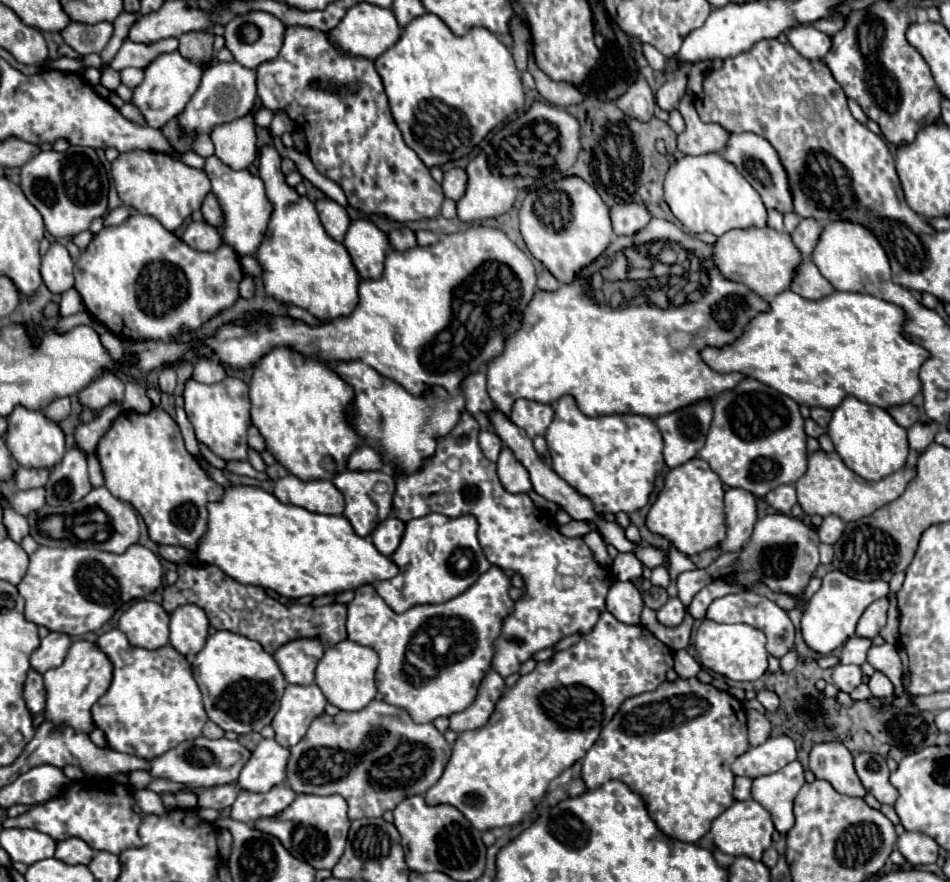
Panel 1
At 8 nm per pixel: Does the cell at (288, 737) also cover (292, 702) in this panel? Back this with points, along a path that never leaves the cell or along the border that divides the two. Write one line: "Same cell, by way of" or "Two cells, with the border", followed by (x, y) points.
Same cell, by way of (280, 721)

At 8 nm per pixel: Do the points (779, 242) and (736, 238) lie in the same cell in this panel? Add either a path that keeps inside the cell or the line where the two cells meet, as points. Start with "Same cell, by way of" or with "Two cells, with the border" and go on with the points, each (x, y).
Same cell, by way of (757, 244)

